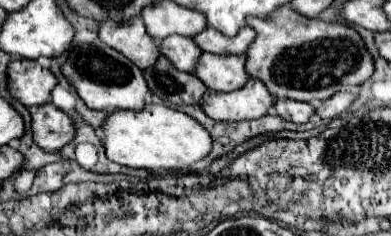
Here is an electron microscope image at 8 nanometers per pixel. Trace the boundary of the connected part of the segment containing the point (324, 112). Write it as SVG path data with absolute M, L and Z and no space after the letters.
M337 92L335 96L331 96L329 100L323 100L323 102L317 102L315 104L315 114L323 120L329 120L329 118L337 118L339 114L343 114L351 102L355 100L355 94L343 94L343 92Z

